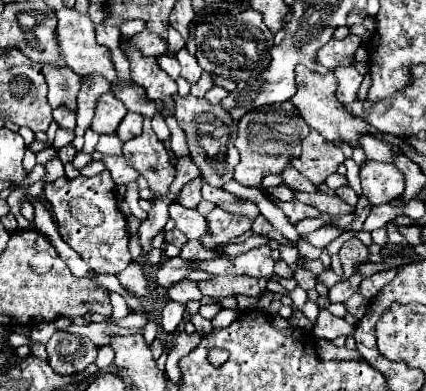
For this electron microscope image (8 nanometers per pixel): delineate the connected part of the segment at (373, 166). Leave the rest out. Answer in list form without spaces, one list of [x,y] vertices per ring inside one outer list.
[[[368,160],[361,168],[361,186],[369,204],[379,206],[399,198],[405,190],[405,180],[393,164]]]

